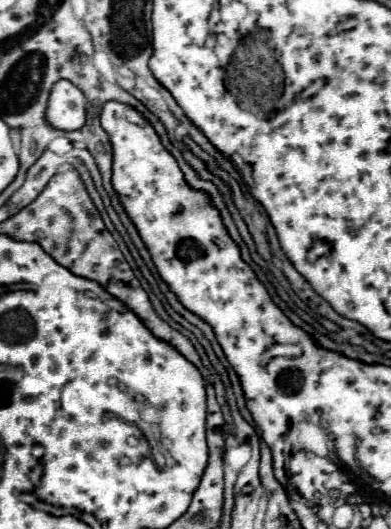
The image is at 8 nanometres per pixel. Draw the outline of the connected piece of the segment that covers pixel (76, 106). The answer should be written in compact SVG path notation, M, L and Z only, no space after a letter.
M57 81L51 89L47 121L61 131L75 131L85 125L87 99L79 87L69 81Z

